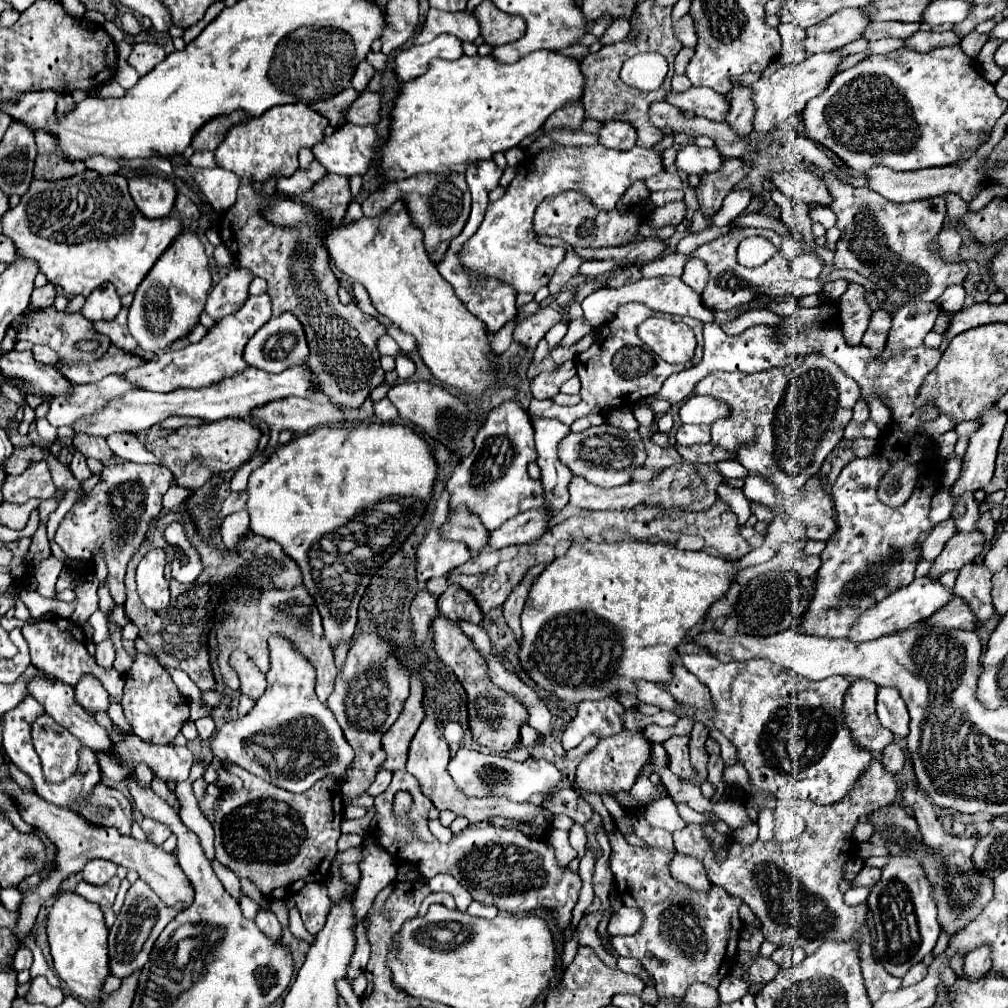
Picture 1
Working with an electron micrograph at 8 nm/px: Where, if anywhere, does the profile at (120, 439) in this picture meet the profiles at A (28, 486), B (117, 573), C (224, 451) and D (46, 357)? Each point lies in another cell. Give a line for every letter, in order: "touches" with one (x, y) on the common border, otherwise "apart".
A: apart
B: touches (142, 463)
C: touches (153, 454)
D: apart

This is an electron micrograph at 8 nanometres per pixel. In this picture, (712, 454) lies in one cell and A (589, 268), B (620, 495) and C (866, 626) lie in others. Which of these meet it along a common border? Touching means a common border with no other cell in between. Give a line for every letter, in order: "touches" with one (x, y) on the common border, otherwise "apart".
A: apart
B: touches (699, 462)
C: apart

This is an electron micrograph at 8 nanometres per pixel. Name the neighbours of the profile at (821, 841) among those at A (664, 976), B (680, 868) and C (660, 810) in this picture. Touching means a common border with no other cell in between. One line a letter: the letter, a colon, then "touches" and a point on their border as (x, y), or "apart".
A: touches (728, 892)
B: touches (700, 863)
C: touches (680, 829)

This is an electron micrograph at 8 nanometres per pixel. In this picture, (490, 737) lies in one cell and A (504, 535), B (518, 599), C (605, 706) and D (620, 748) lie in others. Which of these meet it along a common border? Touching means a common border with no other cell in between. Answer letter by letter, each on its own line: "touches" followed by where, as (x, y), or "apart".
A: apart
B: apart
C: apart
D: apart

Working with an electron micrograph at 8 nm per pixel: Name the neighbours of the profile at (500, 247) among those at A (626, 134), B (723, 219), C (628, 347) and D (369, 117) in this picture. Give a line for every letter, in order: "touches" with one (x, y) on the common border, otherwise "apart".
A: touches (615, 149)
B: apart
C: apart
D: apart

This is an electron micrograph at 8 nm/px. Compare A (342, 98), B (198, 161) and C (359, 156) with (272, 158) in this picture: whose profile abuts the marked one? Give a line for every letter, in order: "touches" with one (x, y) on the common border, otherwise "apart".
A: touches (319, 114)
B: touches (214, 159)
C: touches (317, 143)

